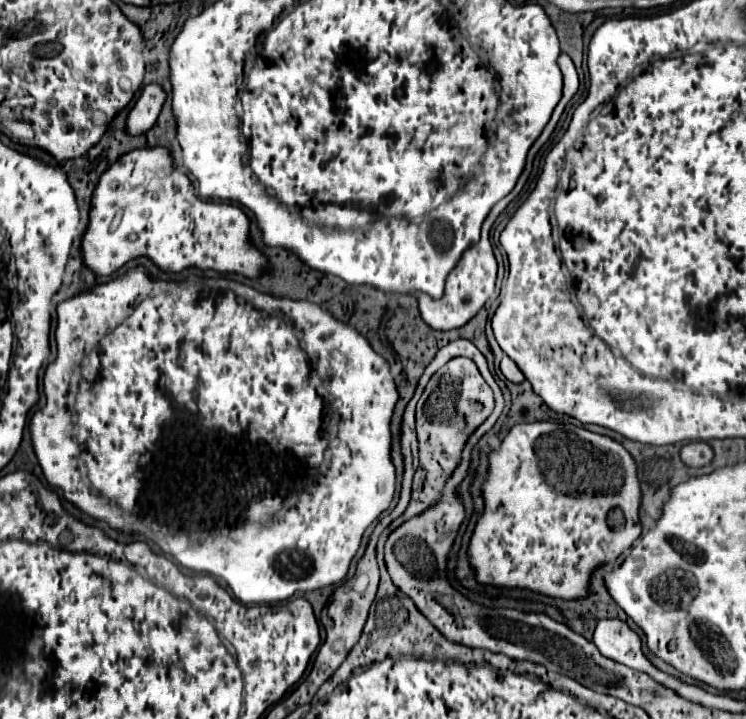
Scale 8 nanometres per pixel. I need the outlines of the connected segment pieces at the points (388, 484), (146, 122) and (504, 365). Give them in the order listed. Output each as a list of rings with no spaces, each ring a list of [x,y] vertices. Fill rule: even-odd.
[[[143,267],[131,269],[123,277],[117,277],[105,285],[97,285],[87,293],[81,293],[69,301],[59,303],[57,315],[59,315],[59,325],[55,333],[57,335],[57,359],[45,371],[43,387],[45,387],[47,405],[33,415],[31,435],[33,435],[33,447],[37,453],[37,459],[41,463],[41,469],[47,481],[59,487],[65,499],[75,503],[81,511],[89,513],[91,517],[103,519],[115,529],[135,531],[143,535],[143,539],[147,541],[149,541],[149,529],[155,531],[155,543],[163,549],[163,553],[171,553],[189,571],[211,575],[223,581],[233,591],[233,595],[245,605],[289,599],[295,593],[321,589],[325,585],[333,585],[345,579],[349,571],[349,563],[359,549],[365,529],[391,505],[391,499],[395,493],[395,467],[389,461],[391,459],[389,457],[389,451],[391,451],[391,429],[389,427],[391,427],[391,415],[397,403],[397,389],[395,389],[389,365],[385,363],[383,357],[379,357],[371,349],[371,345],[367,343],[363,335],[359,335],[347,323],[335,321],[327,311],[319,309],[311,301],[273,299],[265,293],[257,293],[251,287],[231,281],[227,277],[201,279],[199,283],[153,281],[149,279]],[[87,344],[95,344],[97,349],[85,355]],[[79,367],[81,367],[83,381],[77,393],[77,403],[75,403],[77,423],[74,423],[73,413],[67,409],[67,395],[71,387],[71,377]],[[80,443],[87,445],[85,461],[89,467],[89,481],[97,493],[91,493],[91,489],[83,483],[81,473],[77,469],[77,457],[83,451]],[[323,459],[327,459],[327,471],[317,481],[313,481],[313,485],[307,489],[305,481],[309,479],[309,473],[305,471],[307,467],[311,469],[311,465],[307,463],[323,463]],[[293,491],[299,491],[301,495],[297,503],[289,507],[281,517],[273,515],[267,521],[255,521],[249,517],[249,505],[253,501],[263,501],[267,497],[289,497]],[[135,507],[139,509],[137,513],[141,513],[139,517],[133,515]],[[243,547],[255,547],[257,557],[253,561],[249,559],[245,561]]]
[[[155,83],[145,85],[141,97],[137,99],[137,103],[133,107],[133,111],[129,113],[127,133],[139,135],[139,133],[149,131],[153,127],[153,123],[157,121],[165,99],[167,99],[167,93],[163,91],[161,85],[155,85]]]
[[[503,357],[503,359],[501,359],[501,373],[503,373],[511,383],[523,383],[523,381],[525,381],[525,375],[519,371],[519,367],[517,367],[509,357]]]

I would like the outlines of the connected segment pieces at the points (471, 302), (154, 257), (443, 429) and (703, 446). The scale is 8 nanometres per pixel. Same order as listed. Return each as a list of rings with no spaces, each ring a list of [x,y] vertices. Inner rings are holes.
[[[519,185],[515,187],[513,193],[509,193],[505,199],[501,199],[493,209],[491,213],[487,215],[485,223],[483,223],[483,229],[481,229],[481,241],[477,245],[473,245],[471,249],[467,249],[463,253],[463,257],[459,259],[459,263],[455,265],[455,269],[449,273],[447,281],[445,281],[445,293],[441,299],[433,299],[429,297],[427,293],[417,293],[417,301],[419,301],[419,313],[421,313],[421,319],[433,327],[433,329],[439,329],[439,331],[449,331],[449,329],[457,329],[457,327],[463,327],[469,319],[473,319],[477,315],[477,311],[485,305],[485,301],[493,295],[495,291],[495,284],[498,272],[498,262],[495,255],[493,255],[493,247],[491,247],[491,241],[489,241],[489,231],[491,231],[491,225],[493,221],[497,219],[497,215],[507,207],[507,203],[515,197],[515,193],[519,193]]]
[[[143,147],[119,157],[101,177],[93,191],[89,225],[81,241],[83,263],[99,277],[111,275],[125,263],[145,255],[163,273],[181,273],[187,267],[215,269],[217,273],[239,273],[247,279],[259,281],[261,275],[269,273],[267,257],[253,247],[249,241],[249,217],[231,203],[203,201],[187,175],[173,167],[171,151],[165,147]]]
[[[457,357],[445,363],[427,383],[415,411],[415,429],[419,441],[419,469],[413,475],[411,501],[399,521],[411,519],[415,513],[423,513],[427,505],[435,503],[445,479],[461,461],[461,449],[467,437],[491,415],[493,391],[481,377],[477,365],[467,357]]]
[[[697,441],[697,443],[685,445],[681,449],[681,457],[683,457],[683,463],[689,467],[705,467],[713,459],[713,449],[707,443]]]

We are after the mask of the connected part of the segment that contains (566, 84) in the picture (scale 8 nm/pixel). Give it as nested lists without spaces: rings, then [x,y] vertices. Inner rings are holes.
[[[561,53],[561,55],[559,55],[557,65],[559,65],[559,69],[561,69],[561,73],[563,73],[563,97],[561,97],[561,103],[557,105],[557,109],[555,109],[555,113],[553,113],[553,117],[551,117],[551,121],[549,121],[547,129],[545,129],[545,131],[543,131],[543,135],[537,139],[537,143],[535,143],[535,147],[533,147],[531,151],[539,151],[539,147],[541,147],[541,145],[549,139],[549,135],[553,133],[555,123],[559,121],[559,117],[561,117],[563,109],[565,109],[565,105],[569,103],[569,99],[575,95],[575,91],[577,91],[577,87],[579,87],[577,69],[575,69],[575,65],[573,65],[573,61],[569,59],[569,55],[567,55],[567,53]]]

